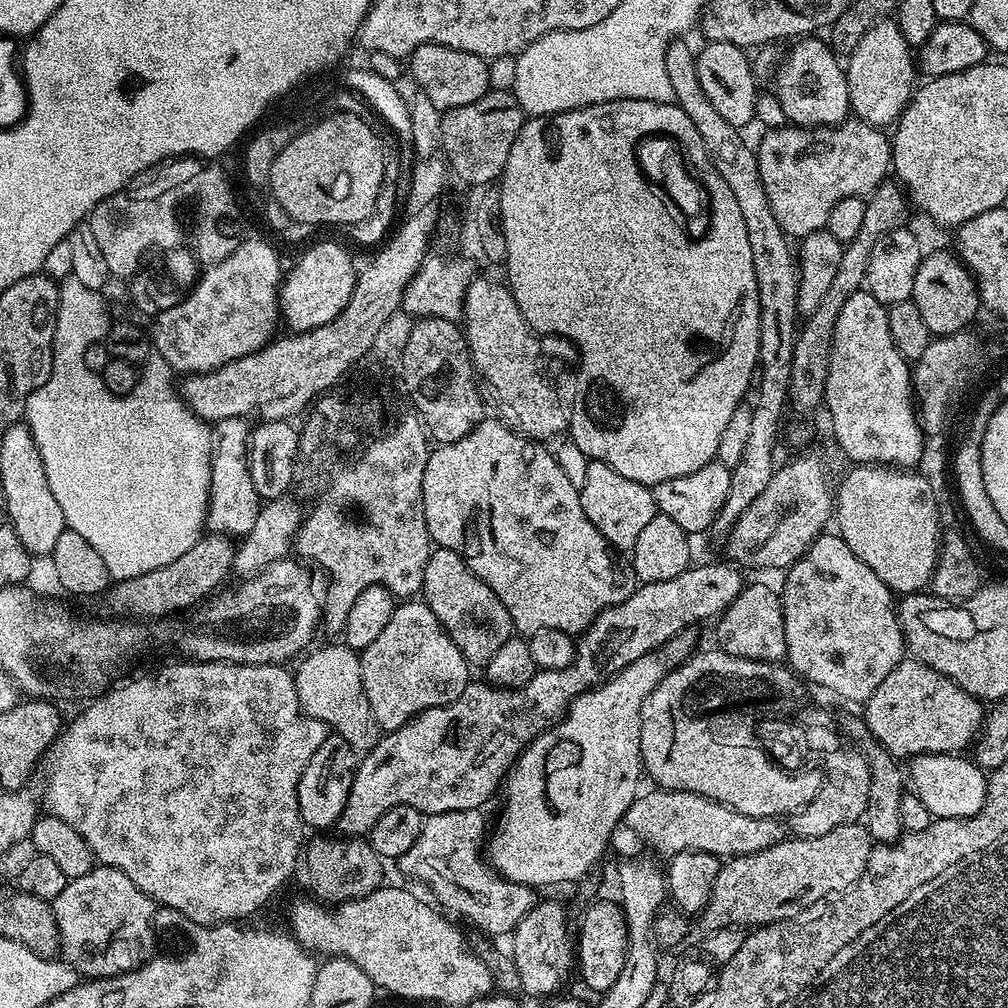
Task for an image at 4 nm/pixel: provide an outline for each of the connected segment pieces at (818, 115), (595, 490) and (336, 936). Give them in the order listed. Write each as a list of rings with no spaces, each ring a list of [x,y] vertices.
[[[820,38],[797,39],[776,72],[774,91],[782,102],[784,119],[798,128],[830,128],[850,116],[845,69],[831,47],[823,39],[816,39]]]
[[[588,460],[584,468],[584,481],[579,481],[580,501],[582,510],[590,522],[606,538],[606,542],[613,549],[621,548],[624,554],[631,553],[634,542],[638,542],[638,534],[642,534],[650,518],[658,515],[656,503],[652,497],[652,490],[649,485],[630,482],[630,478],[622,478],[618,470],[610,470],[606,462]]]
[[[381,886],[368,896],[335,906],[315,898],[296,900],[288,912],[287,927],[307,952],[349,960],[366,970],[377,989],[385,988],[404,1000],[475,1005],[493,991],[492,971],[464,941],[457,921],[444,916],[404,888]]]

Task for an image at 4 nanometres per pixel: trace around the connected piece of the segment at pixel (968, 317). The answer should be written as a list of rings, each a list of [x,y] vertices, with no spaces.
[[[943,250],[925,255],[918,266],[918,274],[914,274],[914,290],[912,300],[922,310],[922,318],[926,318],[929,333],[938,330],[938,336],[949,336],[955,332],[965,331],[968,323],[976,316],[976,311],[981,311],[980,291],[976,288],[976,277],[969,272],[960,257],[951,251]]]

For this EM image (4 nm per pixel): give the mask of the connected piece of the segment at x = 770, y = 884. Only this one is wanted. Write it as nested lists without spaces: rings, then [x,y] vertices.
[[[857,822],[834,826],[827,834],[785,838],[766,850],[725,859],[718,870],[718,878],[714,878],[708,905],[698,916],[702,933],[795,921],[803,908],[827,896],[847,892],[866,870],[873,847],[867,827]]]

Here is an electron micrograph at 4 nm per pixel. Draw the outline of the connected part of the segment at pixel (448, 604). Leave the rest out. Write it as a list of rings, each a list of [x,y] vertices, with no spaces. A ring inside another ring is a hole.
[[[433,547],[430,558],[426,562],[426,574],[422,599],[434,610],[434,618],[450,634],[454,646],[462,650],[466,662],[470,666],[486,666],[494,653],[514,634],[510,614],[506,614],[506,606],[498,602],[498,594],[462,562],[458,554],[449,548]]]

